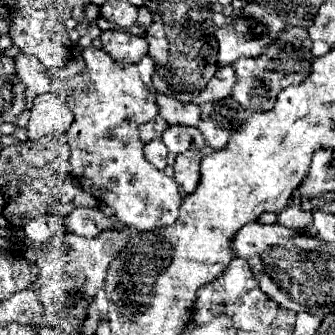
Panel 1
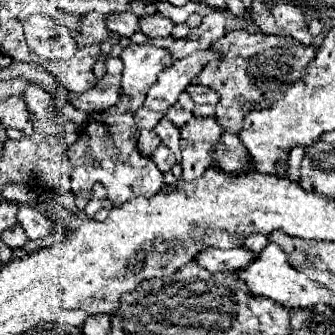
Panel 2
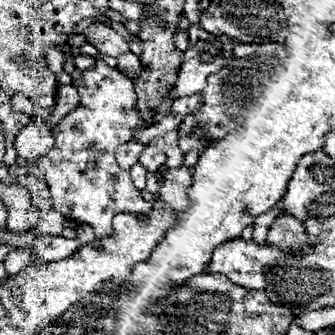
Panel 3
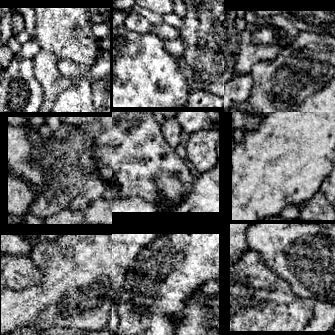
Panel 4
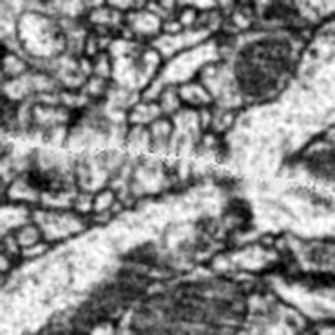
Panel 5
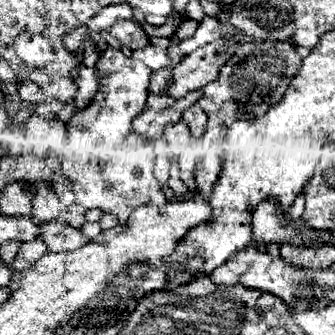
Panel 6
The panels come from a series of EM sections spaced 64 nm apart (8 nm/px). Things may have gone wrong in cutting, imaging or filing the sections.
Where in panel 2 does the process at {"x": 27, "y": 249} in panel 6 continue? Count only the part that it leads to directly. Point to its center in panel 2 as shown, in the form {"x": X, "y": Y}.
{"x": 14, "y": 238}

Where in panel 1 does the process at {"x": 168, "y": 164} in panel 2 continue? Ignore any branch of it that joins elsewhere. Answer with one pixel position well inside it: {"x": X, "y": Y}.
{"x": 156, "y": 151}

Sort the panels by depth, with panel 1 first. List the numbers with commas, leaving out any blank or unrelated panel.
1, 4, 3, 6, 5, 2

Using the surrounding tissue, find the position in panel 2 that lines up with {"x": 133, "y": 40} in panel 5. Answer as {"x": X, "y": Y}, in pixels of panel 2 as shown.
{"x": 140, "y": 42}

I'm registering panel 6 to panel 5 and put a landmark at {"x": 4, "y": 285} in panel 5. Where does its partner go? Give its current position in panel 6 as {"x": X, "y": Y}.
{"x": 0, "y": 299}

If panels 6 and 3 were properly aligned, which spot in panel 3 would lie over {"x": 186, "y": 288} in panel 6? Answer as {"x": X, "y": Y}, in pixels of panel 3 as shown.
{"x": 172, "y": 285}

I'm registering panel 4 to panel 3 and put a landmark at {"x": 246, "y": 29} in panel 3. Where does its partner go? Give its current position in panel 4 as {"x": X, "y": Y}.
{"x": 299, "y": 18}

